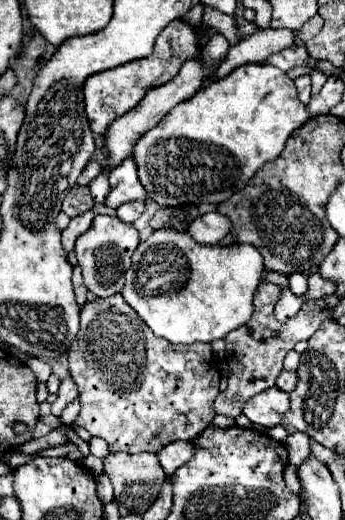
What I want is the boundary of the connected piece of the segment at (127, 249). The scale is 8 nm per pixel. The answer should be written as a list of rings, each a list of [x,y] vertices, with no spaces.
[[[95,216],[91,228],[81,234],[75,244],[85,286],[99,298],[107,298],[121,292],[121,284],[125,284],[125,272],[131,264],[131,254],[135,252],[137,244],[139,234],[135,226],[121,222],[117,216]]]

